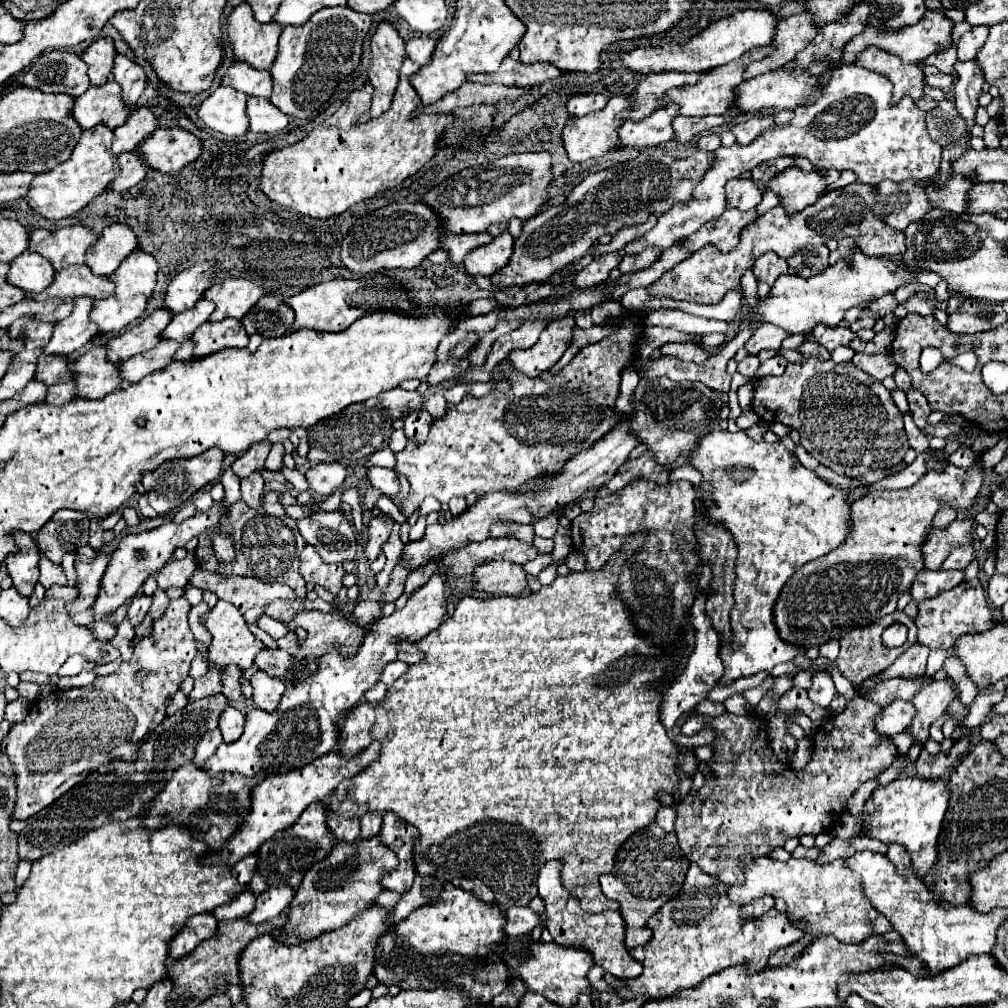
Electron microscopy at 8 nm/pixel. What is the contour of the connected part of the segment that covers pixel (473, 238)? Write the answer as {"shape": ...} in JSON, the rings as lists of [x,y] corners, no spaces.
{"shape":[[[487,232],[447,235],[440,239],[440,247],[449,254],[449,262],[453,266],[461,266],[465,254],[485,242],[491,242]]]}

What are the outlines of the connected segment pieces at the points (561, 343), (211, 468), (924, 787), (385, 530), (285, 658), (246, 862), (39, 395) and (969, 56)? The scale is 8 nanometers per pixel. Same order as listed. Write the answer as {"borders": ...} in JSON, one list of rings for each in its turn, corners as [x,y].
{"borders":[[[[553,320],[531,348],[513,350],[507,356],[507,362],[513,366],[513,370],[533,378],[557,364],[563,352],[569,348],[569,344],[571,328],[565,324],[565,320]]],[[[209,448],[205,450],[205,454],[199,454],[195,458],[181,458],[181,460],[169,460],[163,462],[159,468],[155,468],[153,472],[145,472],[141,482],[145,486],[145,492],[149,496],[149,504],[159,512],[165,514],[173,508],[177,508],[179,504],[187,502],[197,490],[201,490],[205,484],[215,482],[221,476],[221,462],[223,462],[223,452],[217,448]]],[[[901,778],[893,780],[885,788],[877,788],[873,796],[863,806],[865,820],[859,832],[865,832],[869,838],[877,838],[883,844],[901,844],[913,862],[913,870],[923,878],[933,862],[937,860],[937,836],[941,832],[941,822],[949,804],[949,788],[945,780],[919,780],[919,778]]],[[[373,518],[367,524],[367,542],[365,542],[365,556],[369,560],[375,560],[377,554],[381,552],[381,546],[391,534],[393,520],[391,518]]],[[[265,648],[257,654],[255,666],[257,666],[257,670],[263,670],[271,678],[285,678],[285,676],[289,676],[291,660],[293,660],[293,656],[289,656],[289,652],[285,652],[285,650]]],[[[257,854],[253,856],[245,856],[243,860],[239,860],[237,864],[231,866],[231,874],[237,878],[237,882],[241,884],[243,890],[247,890],[251,876],[253,876],[253,866],[257,866]]],[[[31,380],[21,392],[17,392],[9,404],[13,406],[13,410],[21,408],[21,406],[29,406],[29,404],[37,404],[37,402],[43,402],[45,400],[45,394],[47,394],[47,386],[43,382],[37,382],[37,380]]],[[[977,26],[971,32],[965,32],[961,36],[961,40],[957,42],[957,56],[959,60],[973,60],[977,56],[977,52],[981,50],[981,46],[985,44],[989,36],[989,26]]]]}

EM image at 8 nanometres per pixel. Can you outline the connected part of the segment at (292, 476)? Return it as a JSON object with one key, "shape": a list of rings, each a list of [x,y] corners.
{"shape":[[[284,466],[280,471],[283,473],[285,479],[298,491],[303,492],[309,489],[309,483],[307,482],[305,475],[296,469],[290,469]]]}

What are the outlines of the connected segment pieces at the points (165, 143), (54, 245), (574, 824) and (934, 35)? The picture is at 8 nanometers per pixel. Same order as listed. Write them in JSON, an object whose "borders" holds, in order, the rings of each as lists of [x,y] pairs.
{"borders":[[[[157,128],[141,142],[139,154],[149,168],[161,174],[175,174],[187,162],[199,158],[201,142],[183,128]]],[[[81,224],[59,228],[51,232],[39,246],[37,254],[47,258],[55,270],[73,266],[73,264],[83,264],[85,260],[85,250],[89,244],[97,240],[97,234]]],[[[631,534],[625,538],[625,544],[619,552],[615,552],[601,570],[597,572],[571,572],[567,576],[555,578],[555,582],[547,588],[541,588],[539,592],[531,592],[525,598],[517,596],[497,596],[497,598],[473,598],[465,596],[457,602],[453,614],[441,622],[441,626],[433,632],[429,632],[425,638],[417,642],[421,652],[425,654],[423,660],[415,666],[409,666],[409,670],[393,682],[393,686],[387,690],[381,704],[363,702],[357,708],[349,710],[345,716],[341,730],[339,730],[339,744],[337,750],[343,758],[355,758],[361,754],[363,748],[367,748],[373,740],[381,742],[381,754],[379,758],[365,768],[355,778],[341,782],[327,798],[325,808],[329,808],[337,816],[363,816],[367,812],[393,812],[407,824],[415,826],[419,830],[419,838],[413,844],[413,864],[415,872],[423,876],[433,876],[441,882],[453,882],[457,878],[479,878],[483,884],[487,884],[493,894],[495,902],[499,906],[527,906],[533,900],[533,886],[537,880],[539,868],[549,860],[561,860],[563,862],[563,878],[565,888],[573,898],[579,900],[581,908],[585,912],[599,914],[603,910],[617,910],[617,902],[605,898],[599,892],[599,876],[609,874],[609,866],[613,866],[613,854],[617,852],[617,846],[629,838],[635,830],[641,826],[649,826],[649,822],[655,822],[655,814],[661,808],[661,804],[655,800],[659,790],[665,790],[673,794],[673,786],[679,784],[679,778],[675,774],[675,766],[695,774],[697,762],[691,750],[685,750],[679,754],[679,746],[675,746],[659,722],[659,706],[661,706],[661,694],[663,690],[653,690],[649,684],[651,680],[659,678],[665,672],[665,666],[673,666],[673,662],[681,662],[681,668],[685,666],[691,650],[693,650],[693,630],[687,626],[683,634],[681,646],[673,650],[673,654],[665,654],[663,650],[657,650],[657,646],[649,646],[645,638],[641,638],[637,632],[633,632],[631,626],[631,614],[625,610],[625,604],[615,596],[615,584],[619,578],[619,566],[627,558],[627,554],[633,554],[637,546],[643,542],[643,534]]],[[[927,10],[925,16],[921,18],[921,22],[917,22],[917,26],[905,26],[905,30],[897,30],[897,34],[885,34],[881,30],[877,30],[875,26],[867,26],[857,38],[853,38],[849,42],[849,46],[845,46],[845,62],[853,62],[853,58],[857,56],[857,52],[865,50],[867,46],[877,46],[889,54],[899,56],[905,62],[923,62],[927,56],[931,54],[939,54],[943,50],[947,50],[951,46],[951,32],[953,32],[953,22],[941,12],[941,10]]]]}

